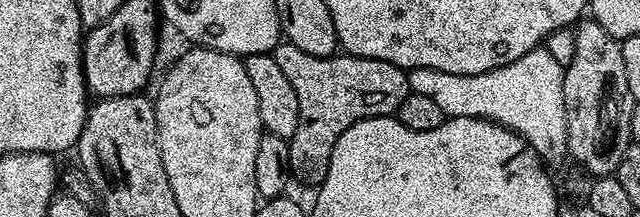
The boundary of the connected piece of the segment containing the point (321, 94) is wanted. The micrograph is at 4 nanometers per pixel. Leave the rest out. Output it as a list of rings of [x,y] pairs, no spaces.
[[[290,43],[276,45],[273,56],[289,83],[293,83],[293,91],[297,91],[297,104],[301,107],[297,131],[293,131],[287,146],[292,178],[303,185],[317,187],[323,182],[337,139],[341,139],[353,123],[398,114],[401,103],[411,92],[407,73],[381,59],[350,55],[318,57]]]

